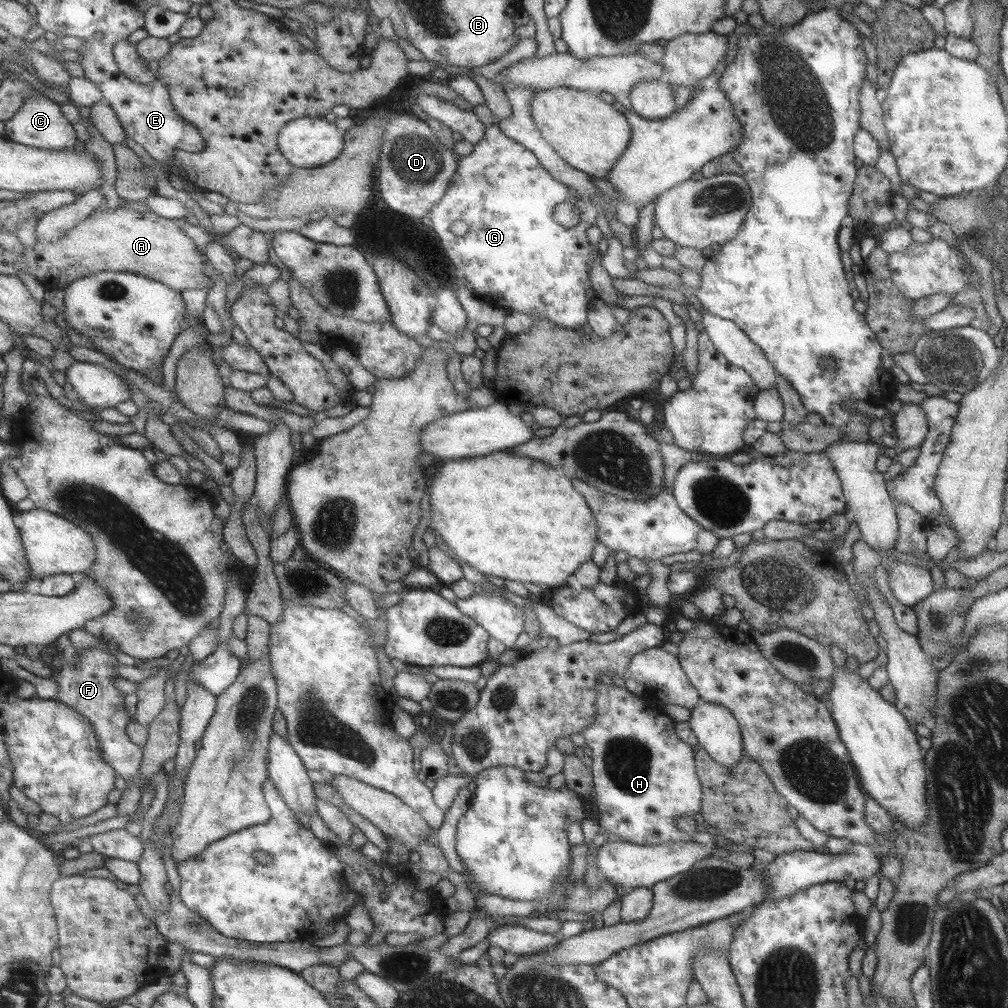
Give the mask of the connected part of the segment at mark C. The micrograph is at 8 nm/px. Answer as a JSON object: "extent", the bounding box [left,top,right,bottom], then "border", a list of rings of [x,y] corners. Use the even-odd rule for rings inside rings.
{"extent":[5,92,77,149],"border":[[[39,92],[29,95],[23,109],[14,118],[5,122],[5,133],[9,139],[15,142],[31,145],[32,147],[44,149],[64,149],[77,147],[77,130],[67,120],[67,116],[61,110],[61,104],[49,100]]]}

